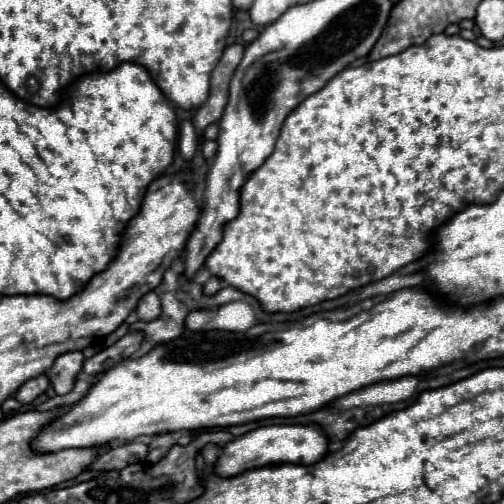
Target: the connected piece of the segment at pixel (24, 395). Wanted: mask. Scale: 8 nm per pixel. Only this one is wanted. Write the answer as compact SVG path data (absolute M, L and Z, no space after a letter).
M39 375L39 377L33 377L31 381L25 381L17 393L15 393L15 399L19 403L31 403L35 397L39 397L49 385L49 379L45 375Z

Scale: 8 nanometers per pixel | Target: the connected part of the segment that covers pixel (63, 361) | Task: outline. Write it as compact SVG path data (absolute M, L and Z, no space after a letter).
M69 351L55 359L55 365L47 371L47 375L57 395L65 395L73 389L73 377L81 371L83 359L85 357L81 351Z

